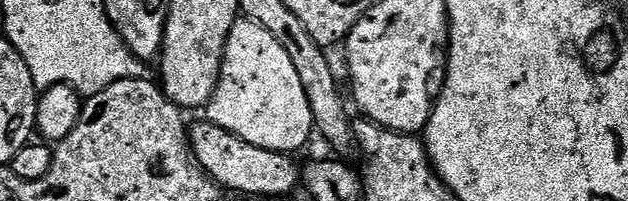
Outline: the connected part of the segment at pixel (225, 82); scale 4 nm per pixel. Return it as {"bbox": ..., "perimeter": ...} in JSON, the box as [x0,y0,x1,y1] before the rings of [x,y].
{"bbox":[206,20,314,154],"perimeter":[[[238,20],[232,25],[220,79],[206,113],[207,121],[218,128],[226,128],[226,132],[246,140],[246,144],[279,154],[297,152],[314,134],[306,88],[302,88],[294,60],[286,56],[286,48],[282,48],[266,28],[247,20]]]}

